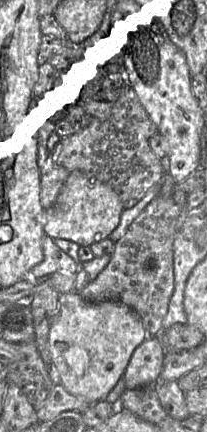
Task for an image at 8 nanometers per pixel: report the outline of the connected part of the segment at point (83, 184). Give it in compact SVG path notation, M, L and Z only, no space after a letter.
M74 170L54 205L45 210L44 233L52 239L66 239L80 246L90 246L110 236L118 226L123 210L121 200L111 186Z

